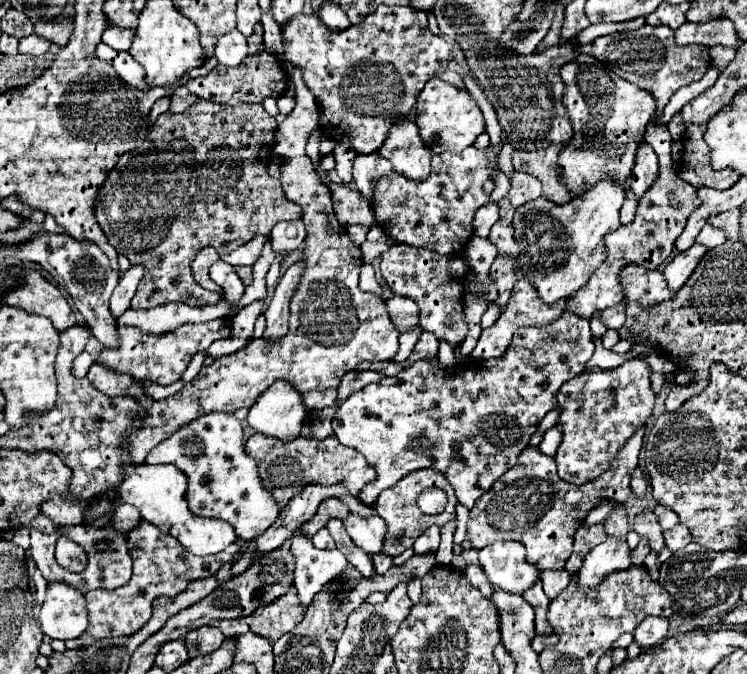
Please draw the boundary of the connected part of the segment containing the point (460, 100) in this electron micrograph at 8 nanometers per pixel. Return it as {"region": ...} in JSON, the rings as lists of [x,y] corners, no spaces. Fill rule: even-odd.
{"region":[[[432,77],[420,91],[416,99],[416,113],[418,113],[416,125],[420,129],[420,137],[434,155],[446,153],[446,151],[452,155],[462,153],[484,131],[484,117],[476,101],[472,99],[472,95],[468,91],[456,89],[454,85],[438,77]]]}

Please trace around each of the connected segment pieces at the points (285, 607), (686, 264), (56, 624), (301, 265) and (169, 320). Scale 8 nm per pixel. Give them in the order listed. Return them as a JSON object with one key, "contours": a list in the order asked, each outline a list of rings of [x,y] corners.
{"contours":[[[[288,591],[286,595],[278,597],[278,601],[272,601],[272,605],[256,609],[250,617],[224,619],[224,621],[216,619],[212,621],[212,625],[218,627],[226,637],[252,631],[270,641],[276,641],[284,633],[290,633],[294,625],[302,621],[302,617],[304,617],[304,609],[298,605],[296,591]]],[[[692,245],[686,253],[676,253],[676,257],[664,265],[662,273],[666,277],[670,291],[676,291],[686,283],[686,279],[690,277],[690,273],[694,271],[694,267],[698,265],[704,253],[706,253],[706,247]]],[[[48,583],[40,609],[40,625],[44,635],[52,639],[66,641],[80,637],[88,627],[84,595],[66,583]]],[[[298,261],[292,267],[288,267],[286,273],[282,275],[274,291],[272,303],[266,309],[266,331],[264,331],[266,339],[280,339],[282,335],[286,335],[288,317],[290,317],[290,297],[294,289],[298,289],[298,281],[302,279],[304,269],[306,269],[306,261]]],[[[226,301],[210,307],[190,307],[182,303],[170,303],[170,305],[154,307],[150,311],[134,311],[129,308],[122,317],[116,317],[116,325],[118,329],[126,325],[126,327],[142,329],[146,333],[168,333],[178,325],[222,319],[228,313],[234,315],[234,311],[230,311],[230,305]]]]}

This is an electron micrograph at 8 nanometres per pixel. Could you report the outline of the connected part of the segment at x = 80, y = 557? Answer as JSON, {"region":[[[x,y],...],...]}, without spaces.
{"region":[[[58,531],[58,541],[56,541],[56,561],[68,571],[82,571],[86,567],[86,553],[72,543],[64,531]]]}

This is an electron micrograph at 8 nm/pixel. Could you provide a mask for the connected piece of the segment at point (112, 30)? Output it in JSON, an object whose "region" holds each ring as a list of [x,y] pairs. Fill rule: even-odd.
{"region":[[[110,25],[102,35],[102,41],[106,45],[110,45],[112,49],[118,49],[118,51],[128,51],[132,39],[134,39],[132,31],[122,29],[122,27],[114,27],[114,25]]]}

